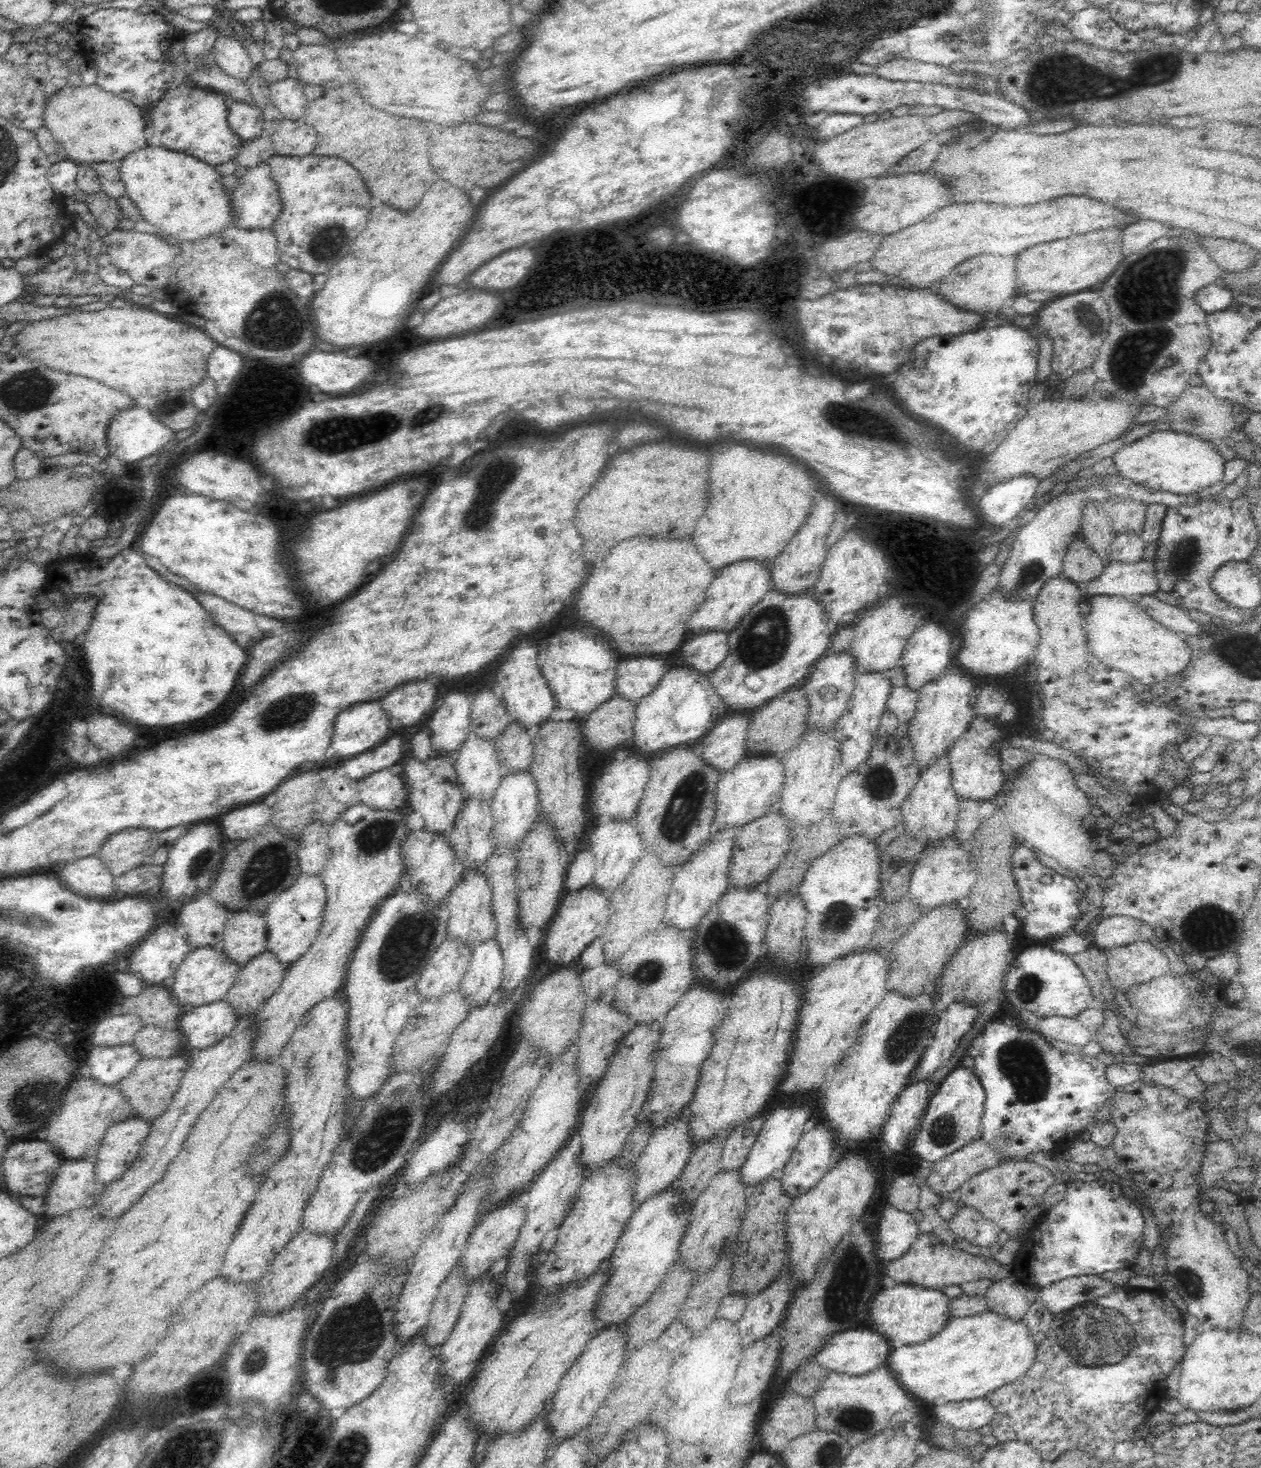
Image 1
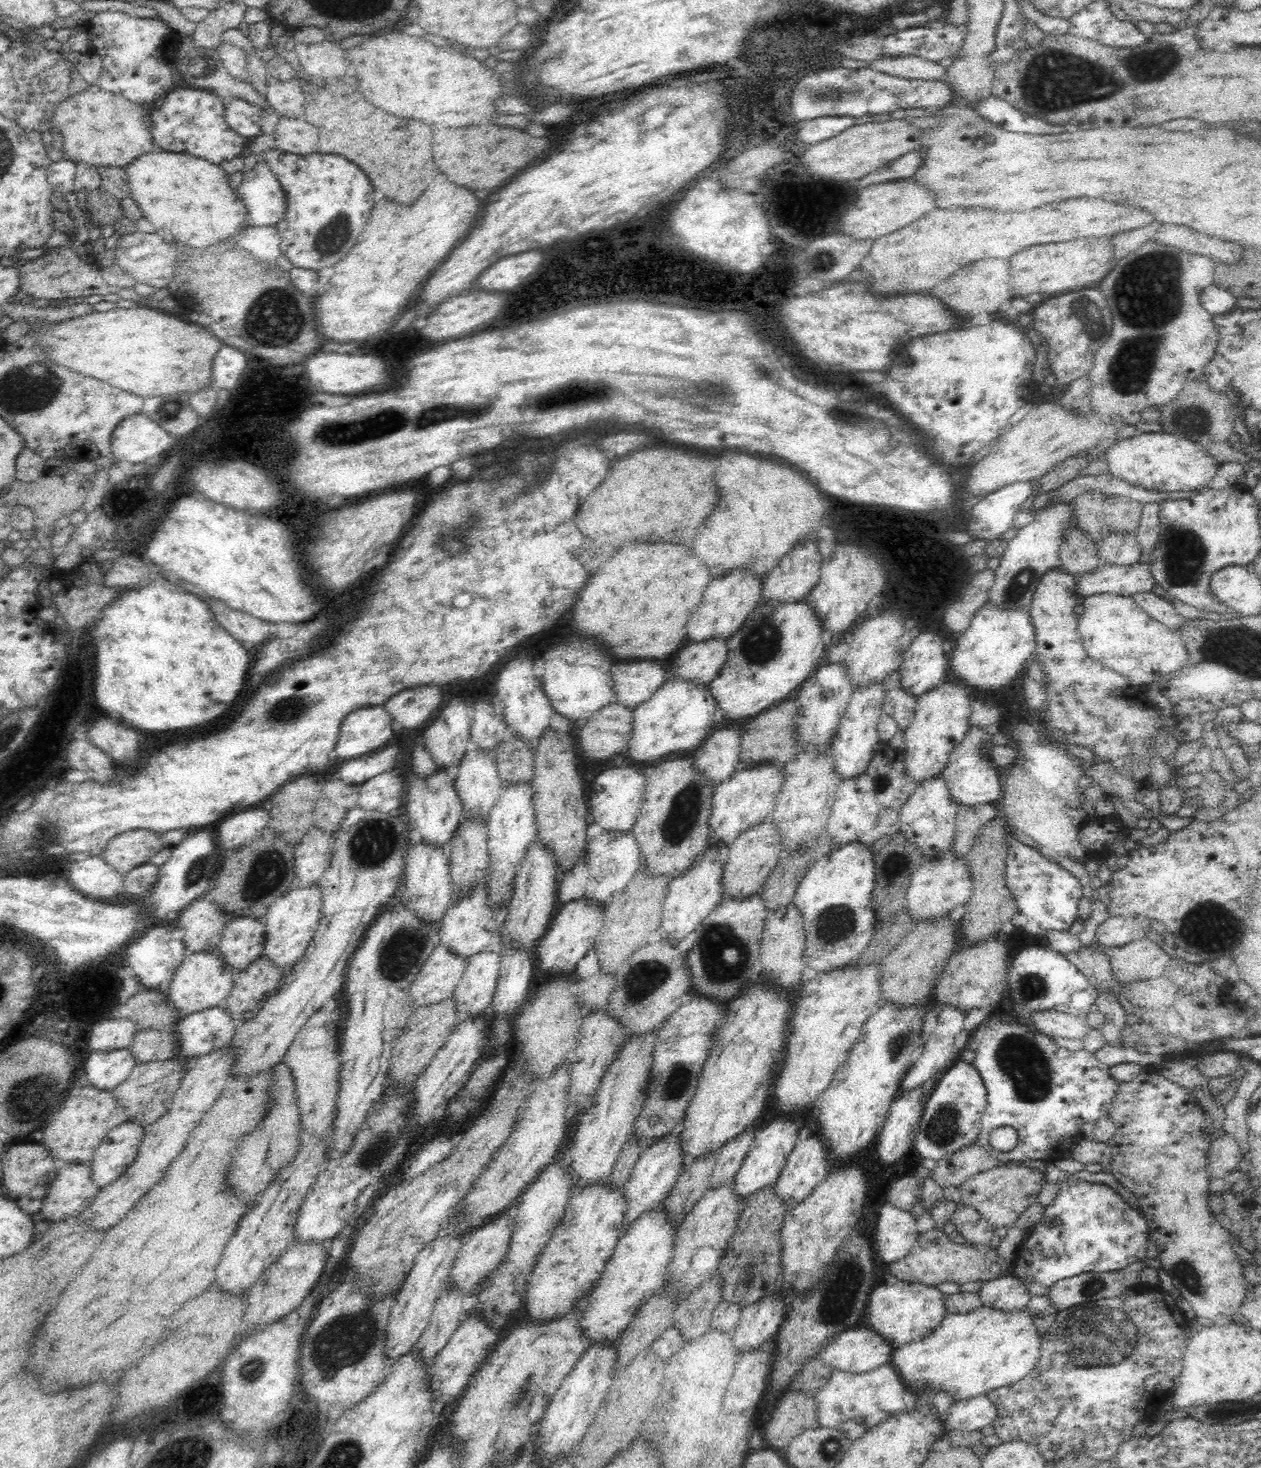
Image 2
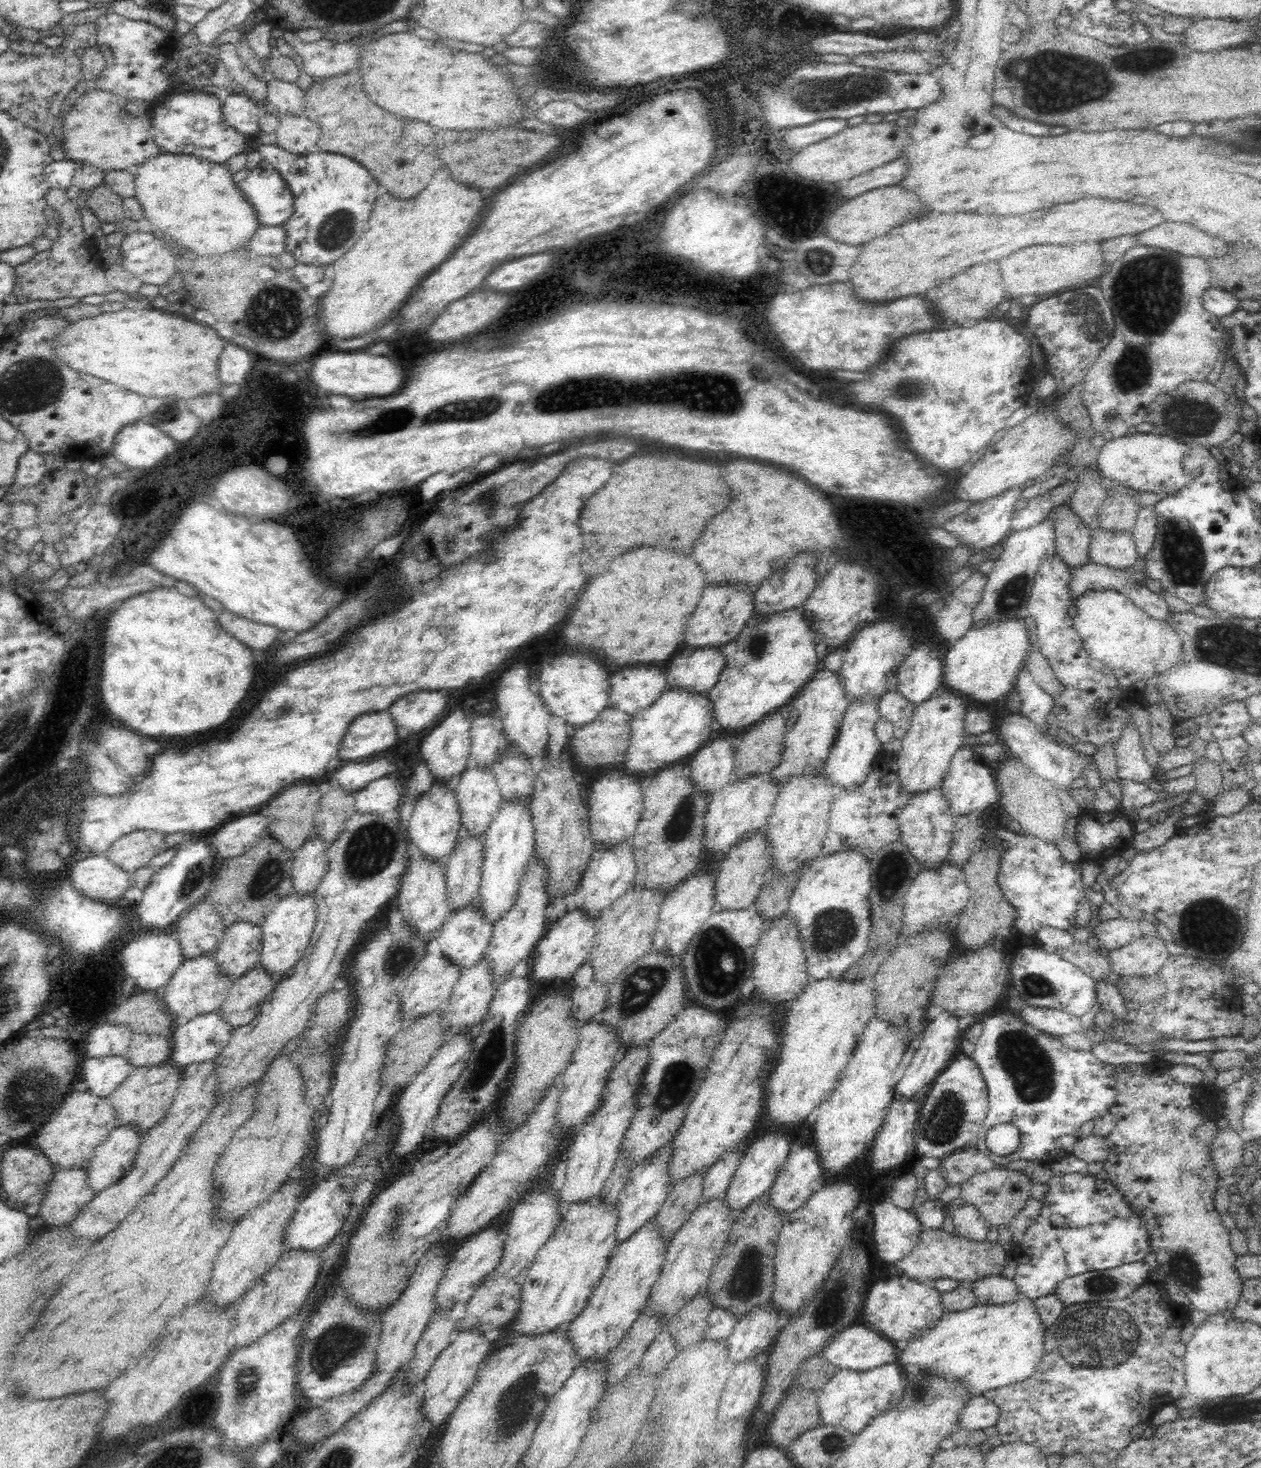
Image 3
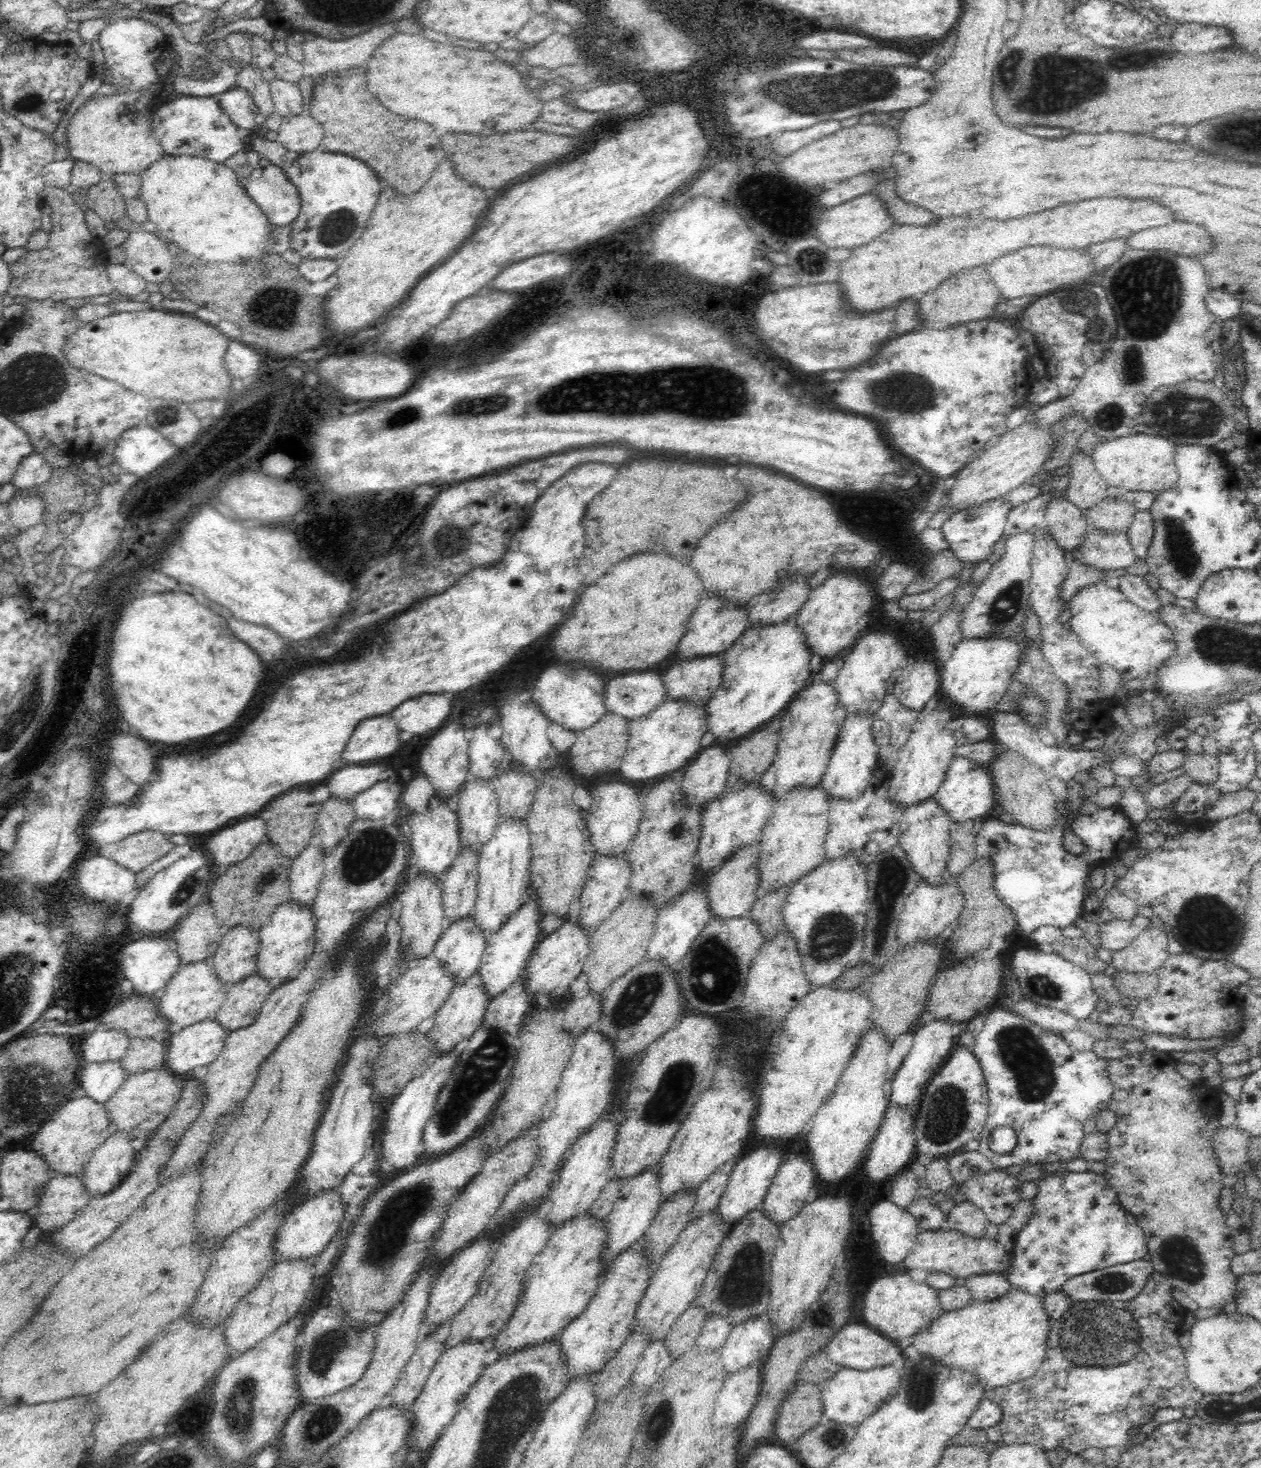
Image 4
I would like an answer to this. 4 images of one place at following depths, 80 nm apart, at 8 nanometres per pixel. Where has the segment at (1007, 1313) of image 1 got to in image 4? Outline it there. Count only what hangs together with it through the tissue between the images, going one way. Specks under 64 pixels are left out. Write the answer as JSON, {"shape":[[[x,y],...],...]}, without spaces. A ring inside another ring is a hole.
{"shape":[[[987,1273],[966,1279],[972,1301],[989,1302],[1003,1298],[1013,1287],[1002,1273]]]}

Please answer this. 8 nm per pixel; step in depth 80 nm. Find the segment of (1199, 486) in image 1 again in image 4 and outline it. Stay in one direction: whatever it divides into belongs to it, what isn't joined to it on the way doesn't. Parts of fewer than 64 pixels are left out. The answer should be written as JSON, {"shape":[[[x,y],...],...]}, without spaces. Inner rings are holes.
{"shape":[[[1146,433],[1114,439],[1102,440],[1095,447],[1093,464],[1109,486],[1117,486],[1124,491],[1161,492],[1170,490],[1178,482],[1178,472],[1174,456],[1176,443],[1168,438]]]}

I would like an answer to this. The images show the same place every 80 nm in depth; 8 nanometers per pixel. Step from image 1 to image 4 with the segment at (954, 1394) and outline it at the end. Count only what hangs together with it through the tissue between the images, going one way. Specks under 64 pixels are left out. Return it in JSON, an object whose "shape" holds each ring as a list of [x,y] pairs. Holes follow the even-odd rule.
{"shape":[[[1012,1288],[1003,1298],[989,1302],[974,1301],[958,1310],[944,1311],[926,1330],[921,1330],[913,1337],[912,1346],[922,1358],[935,1360],[951,1368],[968,1367],[986,1389],[1008,1386],[1034,1376],[1040,1368],[1046,1356],[1049,1322],[1044,1298]]]}

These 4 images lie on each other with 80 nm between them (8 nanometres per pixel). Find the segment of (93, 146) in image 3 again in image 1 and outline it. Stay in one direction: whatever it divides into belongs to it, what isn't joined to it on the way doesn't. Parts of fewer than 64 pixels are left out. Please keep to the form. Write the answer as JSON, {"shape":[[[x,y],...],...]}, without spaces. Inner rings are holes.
{"shape":[[[96,83],[72,87],[64,85],[44,107],[44,127],[64,147],[67,159],[78,163],[114,162],[126,158],[132,150],[146,146],[144,112],[135,104],[106,92]]]}

